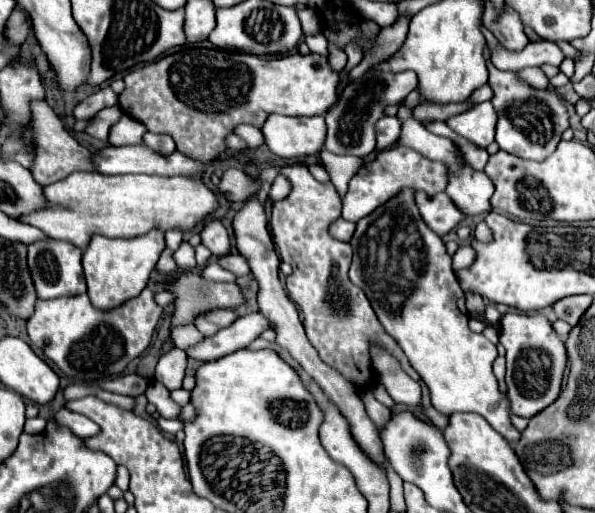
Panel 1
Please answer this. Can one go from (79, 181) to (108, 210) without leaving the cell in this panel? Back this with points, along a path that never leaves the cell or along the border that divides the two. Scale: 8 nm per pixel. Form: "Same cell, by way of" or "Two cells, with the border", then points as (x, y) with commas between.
Same cell, by way of (88, 202)

